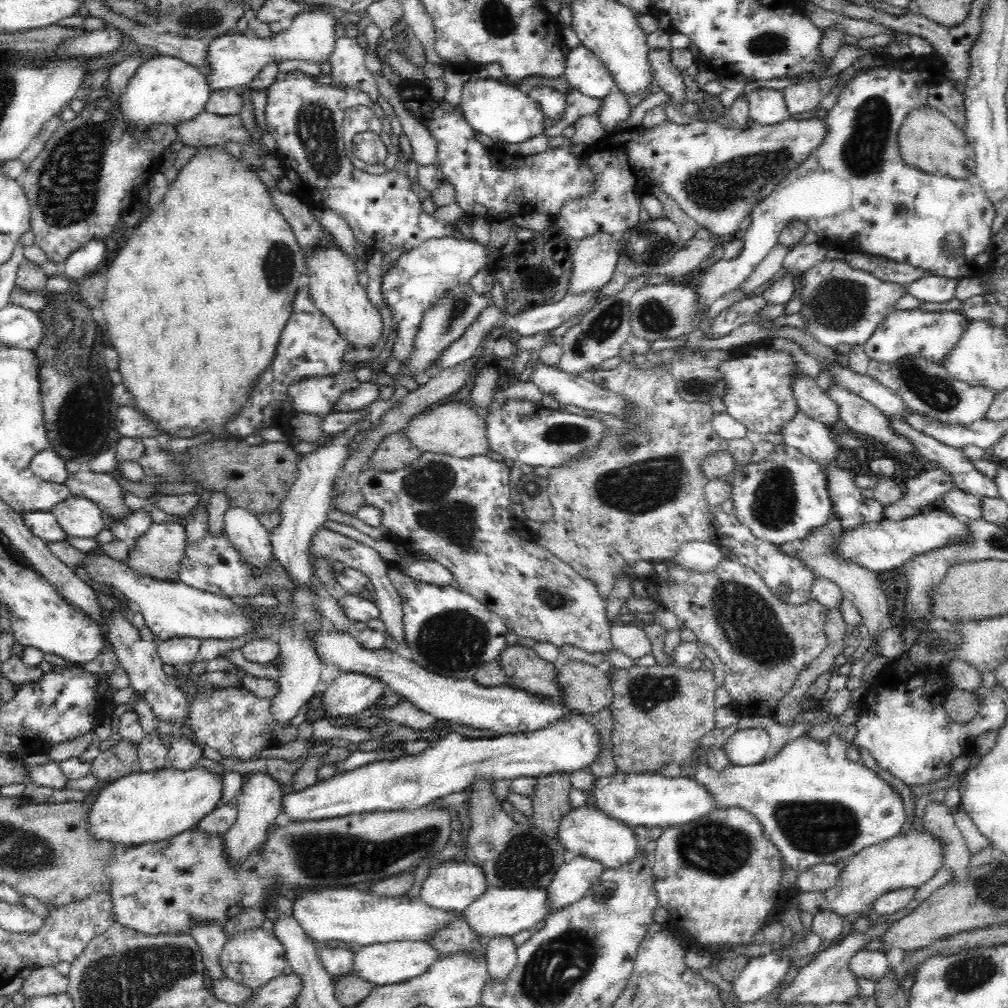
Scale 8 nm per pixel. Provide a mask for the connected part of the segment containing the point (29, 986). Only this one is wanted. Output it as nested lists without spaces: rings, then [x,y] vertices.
[[[54,967],[35,969],[30,976],[22,980],[22,985],[17,991],[27,1000],[38,996],[54,996],[67,992],[68,978],[60,975]]]

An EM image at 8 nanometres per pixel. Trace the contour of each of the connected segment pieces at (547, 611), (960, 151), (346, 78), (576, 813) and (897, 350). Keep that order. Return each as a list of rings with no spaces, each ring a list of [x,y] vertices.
[[[423,452],[408,466],[396,471],[374,472],[364,470],[357,480],[365,502],[381,513],[381,526],[401,538],[399,547],[412,555],[420,552],[431,557],[451,572],[453,583],[460,592],[468,593],[487,605],[504,621],[509,631],[518,636],[535,638],[537,642],[552,642],[560,647],[571,644],[586,652],[612,650],[610,628],[604,609],[604,600],[596,586],[583,578],[568,564],[555,558],[539,545],[537,538],[532,550],[526,532],[516,532],[517,518],[508,512],[510,498],[510,466],[492,460],[490,456],[455,457],[436,452]]]
[[[930,105],[912,109],[905,116],[899,130],[899,151],[907,165],[931,176],[968,181],[973,180],[975,175],[974,149],[968,142],[965,131]]]
[[[342,37],[335,40],[335,50],[329,55],[330,76],[338,89],[358,89],[374,102],[381,97],[375,78],[366,67],[364,50],[356,40]]]
[[[579,807],[570,809],[559,822],[559,840],[570,857],[584,857],[598,861],[603,870],[616,869],[635,859],[643,842],[633,828],[621,820],[609,818],[604,812],[593,808]]]
[[[896,309],[888,316],[863,344],[869,359],[878,363],[895,363],[908,356],[924,357],[936,365],[942,365],[948,352],[955,347],[963,333],[968,318],[961,311],[926,311],[924,309]]]

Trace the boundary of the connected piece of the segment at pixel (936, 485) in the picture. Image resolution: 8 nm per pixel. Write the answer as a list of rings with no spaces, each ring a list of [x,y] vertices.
[[[938,466],[920,476],[907,479],[902,485],[903,494],[900,500],[882,508],[883,521],[900,522],[900,520],[906,520],[918,514],[924,505],[944,496],[952,488],[950,475]]]

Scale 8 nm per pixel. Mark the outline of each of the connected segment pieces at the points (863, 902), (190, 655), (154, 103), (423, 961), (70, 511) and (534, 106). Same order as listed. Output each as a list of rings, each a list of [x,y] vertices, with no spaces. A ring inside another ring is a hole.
[[[912,830],[906,836],[896,835],[890,840],[880,841],[878,844],[863,848],[858,854],[848,858],[838,874],[838,882],[828,890],[796,893],[799,908],[812,916],[820,911],[822,913],[834,911],[842,918],[850,914],[862,913],[870,908],[880,895],[903,888],[917,888],[924,884],[942,866],[942,860],[942,845],[931,832]]]
[[[190,637],[171,638],[157,645],[157,654],[163,664],[178,668],[198,660],[200,641]]]
[[[162,55],[145,61],[130,78],[121,98],[121,115],[136,127],[175,125],[194,120],[205,112],[211,96],[205,74],[179,58]]]
[[[394,941],[392,943],[371,944],[355,948],[352,956],[352,968],[350,974],[364,979],[374,986],[386,986],[387,984],[400,984],[410,980],[428,970],[438,960],[438,951],[426,941]]]
[[[70,495],[64,502],[51,508],[56,521],[67,536],[96,539],[105,530],[102,512],[95,502]]]
[[[470,79],[464,84],[460,106],[470,126],[479,134],[491,138],[495,143],[526,142],[538,134],[544,134],[546,130],[544,125],[547,116],[542,113],[540,104],[530,98],[527,92],[508,86],[505,82]]]

